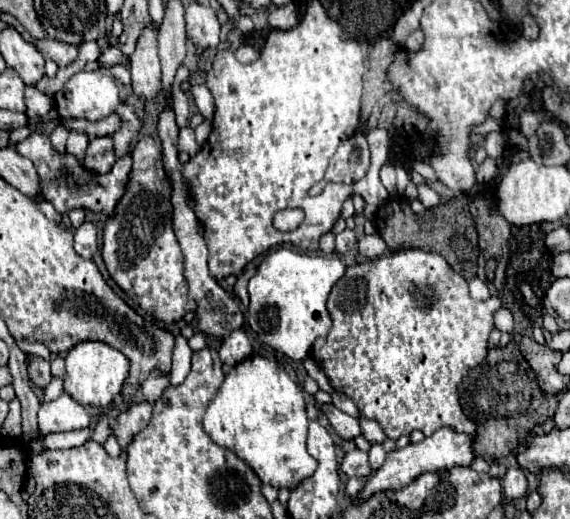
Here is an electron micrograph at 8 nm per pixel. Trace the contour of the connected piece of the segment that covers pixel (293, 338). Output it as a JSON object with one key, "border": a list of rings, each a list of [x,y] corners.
{"border":[[[290,247],[273,249],[259,265],[255,277],[249,281],[249,311],[247,321],[255,333],[263,335],[263,341],[281,351],[293,361],[309,357],[311,345],[317,337],[325,337],[331,327],[327,313],[327,297],[337,279],[345,273],[345,265],[335,255],[322,252],[299,253]]]}

